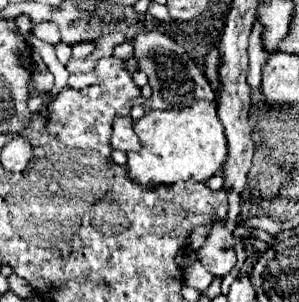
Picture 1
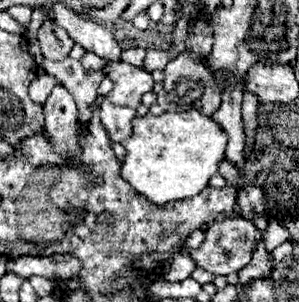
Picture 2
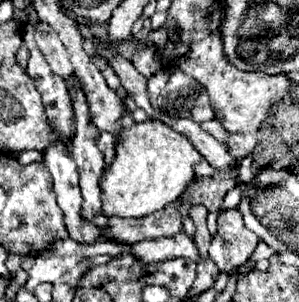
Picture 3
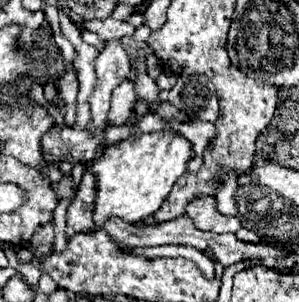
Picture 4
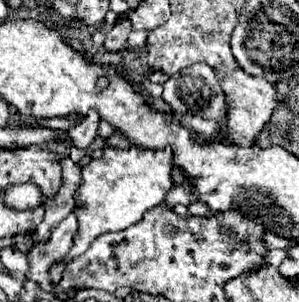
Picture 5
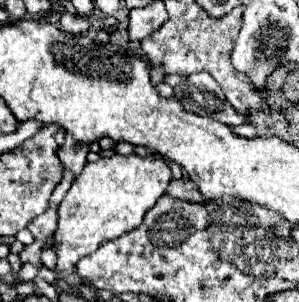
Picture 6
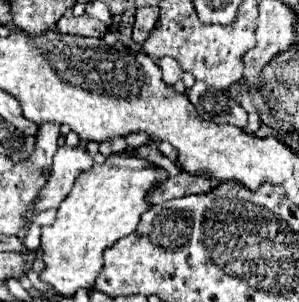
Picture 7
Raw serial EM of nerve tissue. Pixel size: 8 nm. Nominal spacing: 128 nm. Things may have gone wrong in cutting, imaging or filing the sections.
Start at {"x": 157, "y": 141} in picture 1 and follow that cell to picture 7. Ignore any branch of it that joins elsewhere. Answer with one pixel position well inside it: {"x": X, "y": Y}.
{"x": 106, "y": 204}

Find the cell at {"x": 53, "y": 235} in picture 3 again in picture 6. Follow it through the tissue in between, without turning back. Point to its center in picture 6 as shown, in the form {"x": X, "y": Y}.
{"x": 9, "y": 190}

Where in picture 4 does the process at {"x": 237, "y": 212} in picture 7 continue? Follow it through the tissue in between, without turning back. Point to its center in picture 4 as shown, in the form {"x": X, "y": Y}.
{"x": 91, "y": 263}

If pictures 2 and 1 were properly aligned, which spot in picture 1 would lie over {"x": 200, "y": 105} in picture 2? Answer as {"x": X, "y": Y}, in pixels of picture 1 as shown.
{"x": 194, "y": 104}

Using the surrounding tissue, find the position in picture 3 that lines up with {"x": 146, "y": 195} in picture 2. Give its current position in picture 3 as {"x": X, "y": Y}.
{"x": 143, "y": 196}

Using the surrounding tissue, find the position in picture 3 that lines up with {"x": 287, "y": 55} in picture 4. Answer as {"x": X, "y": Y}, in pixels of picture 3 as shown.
{"x": 290, "y": 51}

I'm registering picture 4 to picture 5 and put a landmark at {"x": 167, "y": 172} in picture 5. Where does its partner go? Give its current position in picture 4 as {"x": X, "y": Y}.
{"x": 172, "y": 169}

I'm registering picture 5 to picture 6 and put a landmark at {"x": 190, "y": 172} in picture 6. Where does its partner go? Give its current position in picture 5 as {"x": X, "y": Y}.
{"x": 187, "y": 179}

